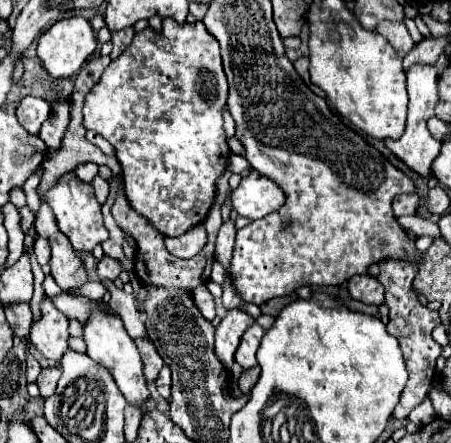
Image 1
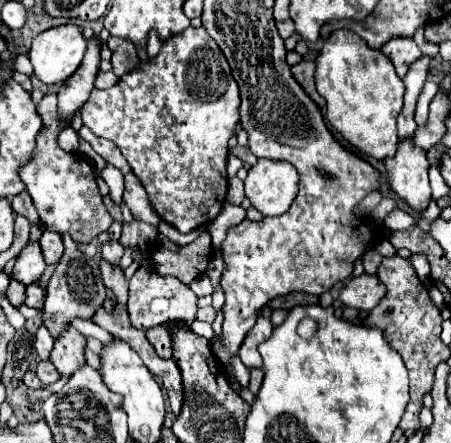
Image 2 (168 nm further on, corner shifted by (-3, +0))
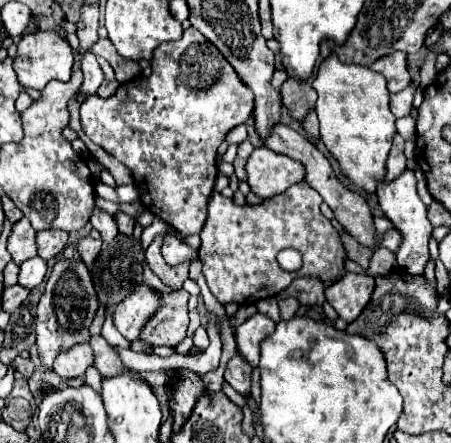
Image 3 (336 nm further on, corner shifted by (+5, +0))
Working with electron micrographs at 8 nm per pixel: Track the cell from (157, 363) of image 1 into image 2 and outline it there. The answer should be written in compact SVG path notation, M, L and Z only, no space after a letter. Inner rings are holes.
M172 322L146 330L146 336L160 358L172 358Z

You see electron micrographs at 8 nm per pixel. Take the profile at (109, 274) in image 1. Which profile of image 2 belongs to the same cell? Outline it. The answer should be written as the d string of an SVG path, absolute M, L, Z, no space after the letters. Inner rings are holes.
M110 240L110 242L102 244L102 258L108 260L110 264L118 264L122 254L124 254L124 246L118 240Z

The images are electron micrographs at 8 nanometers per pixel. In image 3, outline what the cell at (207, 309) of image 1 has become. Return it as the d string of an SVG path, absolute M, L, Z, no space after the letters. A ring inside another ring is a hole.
M138 284L114 310L114 326L118 332L128 338L136 340L142 328L150 322L150 318L162 308L162 294L156 288Z

